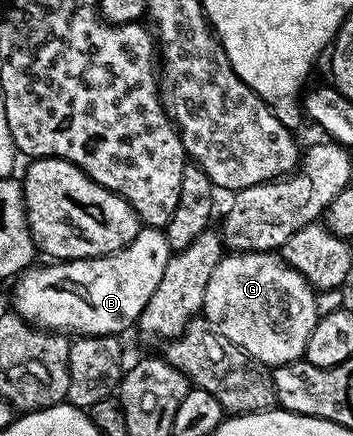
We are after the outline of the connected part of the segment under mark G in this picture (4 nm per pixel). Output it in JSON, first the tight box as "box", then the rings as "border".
{"box":[203,251,317,368],"border":[[[271,251],[225,254],[210,273],[203,318],[251,359],[269,368],[297,362],[317,321],[316,291],[297,271]]]}

